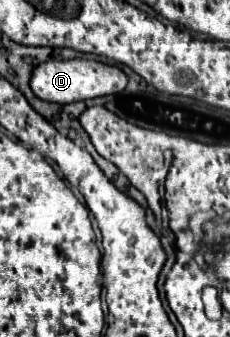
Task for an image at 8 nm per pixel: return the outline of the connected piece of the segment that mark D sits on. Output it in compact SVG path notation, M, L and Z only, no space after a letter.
M50 60L34 68L30 86L34 94L46 102L58 102L58 104L70 104L78 100L92 100L98 96L118 94L126 88L128 76L112 64L104 64L98 60Z

